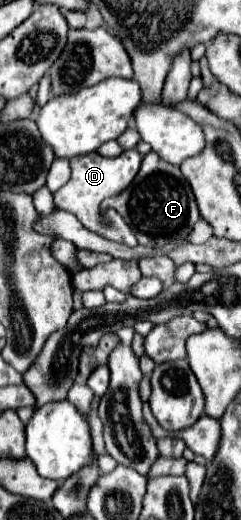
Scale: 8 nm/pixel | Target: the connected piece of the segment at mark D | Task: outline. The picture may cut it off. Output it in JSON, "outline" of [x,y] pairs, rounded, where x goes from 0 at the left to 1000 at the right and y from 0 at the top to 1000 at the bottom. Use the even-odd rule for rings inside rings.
{"outline":[[[523,288],[481,304],[440,304],[440,300],[415,300],[398,292],[299,304],[290,308],[299,342],[241,369],[224,369],[224,392],[249,404],[299,408],[349,431],[349,438],[365,438],[365,442],[382,442],[448,462],[506,465],[523,473],[564,473],[564,458],[556,458],[548,442],[523,435],[523,427],[506,427],[506,415],[473,400],[440,400],[423,412],[415,392],[456,377],[490,377],[556,346],[556,338],[581,327],[581,312],[589,312],[589,300],[564,288]],[[423,415],[440,415],[456,423],[456,431],[440,431],[423,423]]]}

